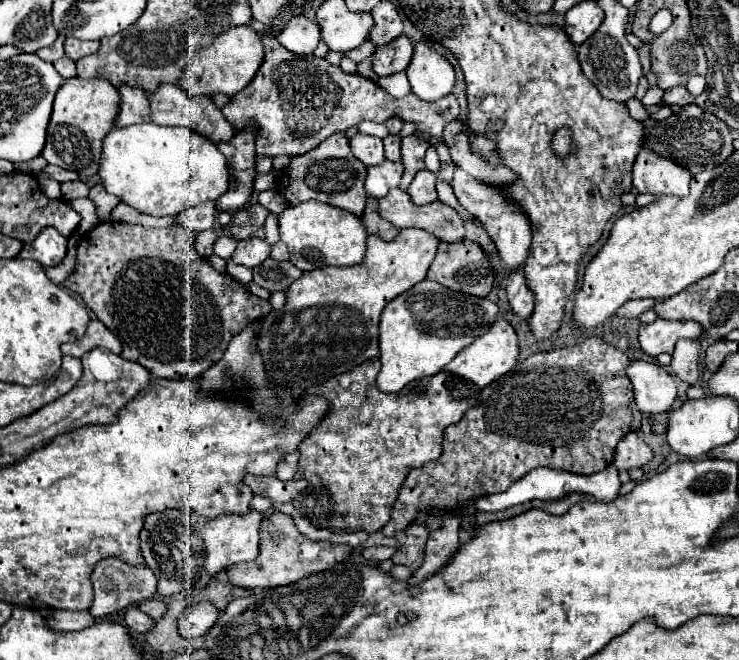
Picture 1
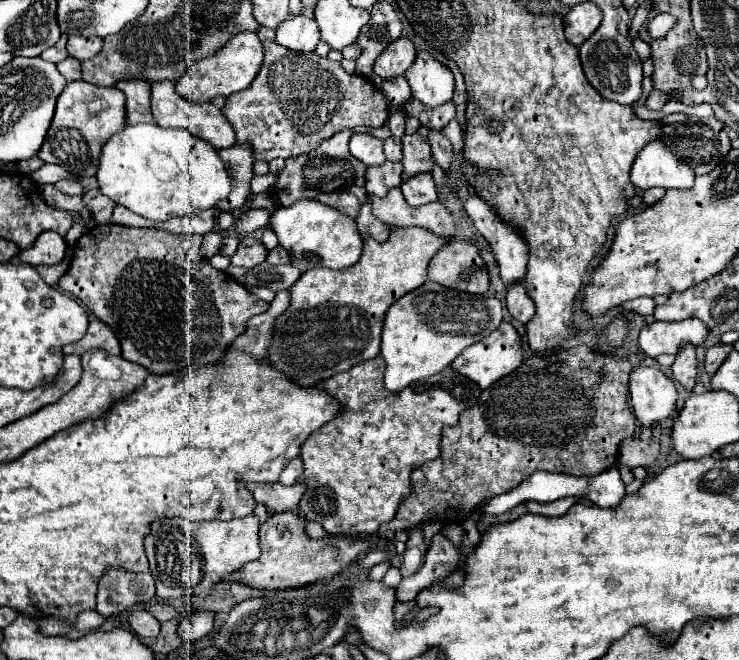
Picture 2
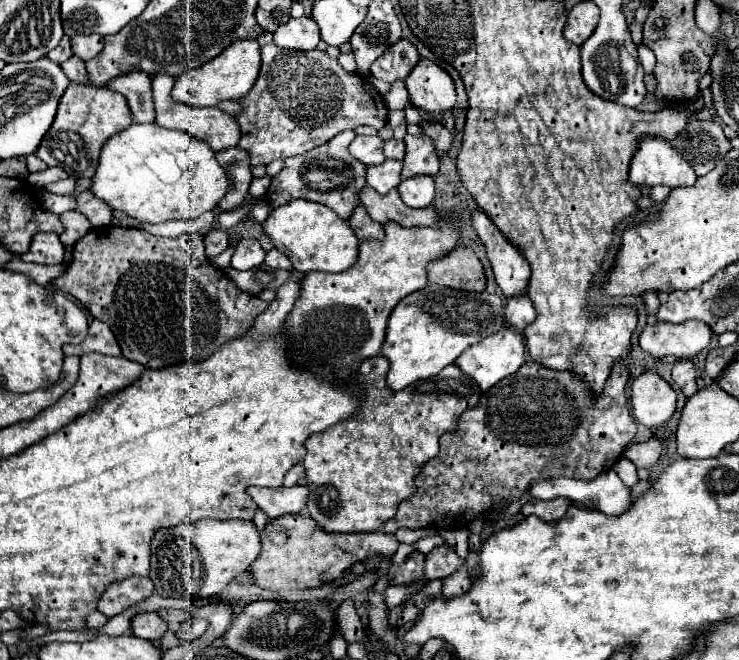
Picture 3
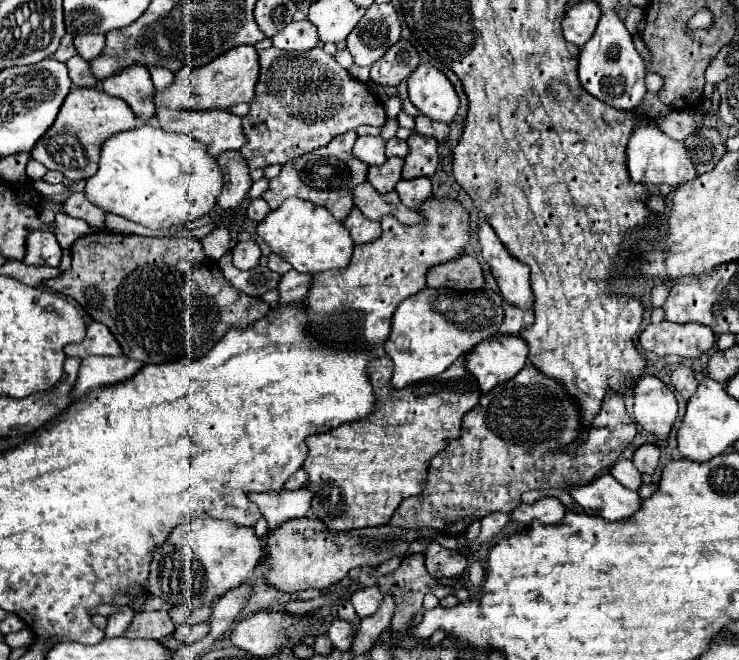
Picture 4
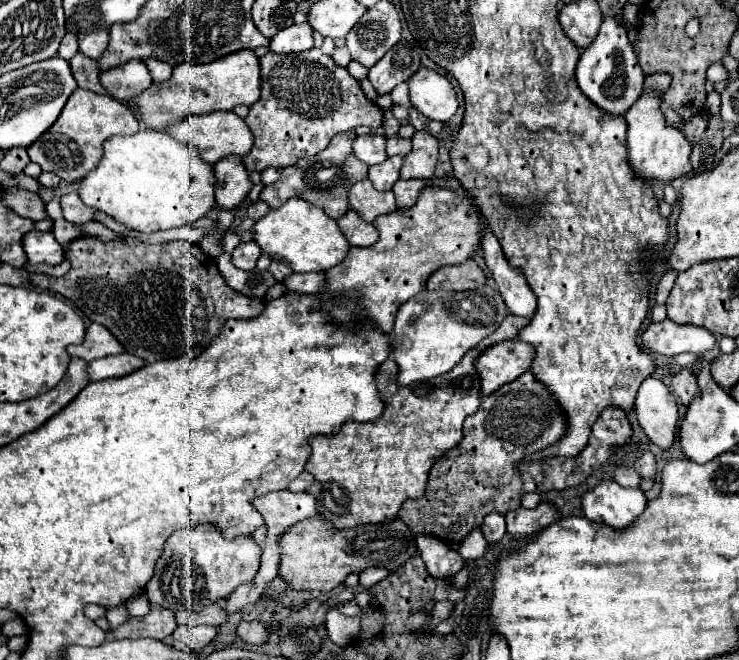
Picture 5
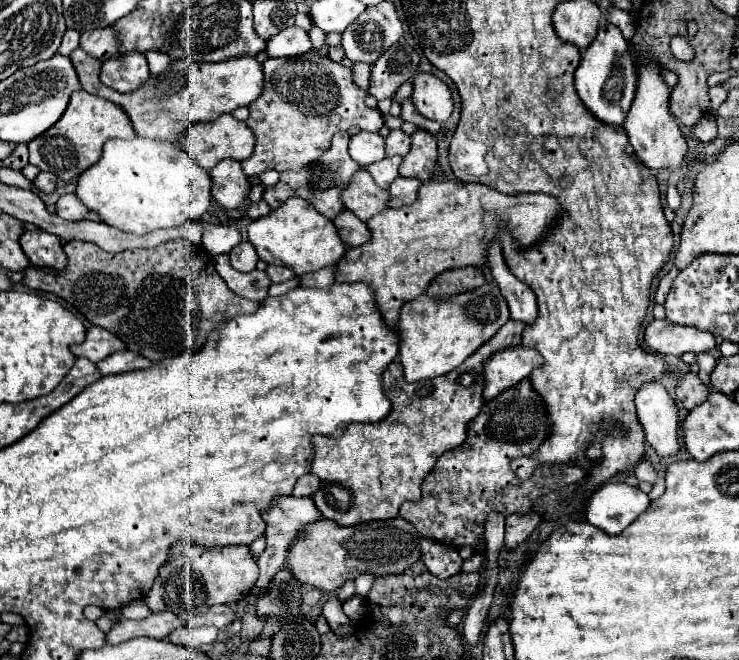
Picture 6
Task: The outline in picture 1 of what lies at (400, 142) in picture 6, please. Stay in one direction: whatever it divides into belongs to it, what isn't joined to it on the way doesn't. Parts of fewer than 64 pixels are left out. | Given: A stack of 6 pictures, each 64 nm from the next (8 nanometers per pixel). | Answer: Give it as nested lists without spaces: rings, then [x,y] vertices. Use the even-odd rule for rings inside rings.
[[[386,136],[384,148],[388,160],[400,160],[400,136]]]

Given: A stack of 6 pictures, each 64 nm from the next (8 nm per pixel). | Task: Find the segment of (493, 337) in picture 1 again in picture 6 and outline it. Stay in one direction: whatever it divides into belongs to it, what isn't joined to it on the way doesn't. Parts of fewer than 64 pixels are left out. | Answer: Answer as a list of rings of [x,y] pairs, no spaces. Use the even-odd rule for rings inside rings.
[[[506,348],[486,362],[486,392],[484,398],[492,400],[500,392],[526,380],[534,368],[544,364],[542,356],[530,348]]]

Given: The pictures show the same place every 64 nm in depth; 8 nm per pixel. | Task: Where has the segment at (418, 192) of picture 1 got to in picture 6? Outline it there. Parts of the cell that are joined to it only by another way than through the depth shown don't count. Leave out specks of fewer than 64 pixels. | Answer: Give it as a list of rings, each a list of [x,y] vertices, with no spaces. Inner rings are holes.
[[[398,176],[392,186],[388,188],[390,192],[390,200],[388,200],[388,208],[402,208],[408,206],[416,200],[416,190],[420,188],[420,180],[414,178],[402,178]]]

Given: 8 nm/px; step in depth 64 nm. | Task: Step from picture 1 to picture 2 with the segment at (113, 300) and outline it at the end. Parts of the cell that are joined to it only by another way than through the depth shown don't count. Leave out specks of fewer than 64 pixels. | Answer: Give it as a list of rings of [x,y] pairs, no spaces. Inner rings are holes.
[[[118,224],[94,226],[76,242],[72,264],[58,280],[58,286],[80,298],[98,320],[112,328],[126,360],[142,364],[152,374],[202,368],[210,362],[218,362],[236,336],[246,330],[246,322],[266,312],[268,304],[226,272],[212,268],[210,262],[200,256],[200,244],[202,236],[194,234],[170,236],[154,228],[128,228]]]

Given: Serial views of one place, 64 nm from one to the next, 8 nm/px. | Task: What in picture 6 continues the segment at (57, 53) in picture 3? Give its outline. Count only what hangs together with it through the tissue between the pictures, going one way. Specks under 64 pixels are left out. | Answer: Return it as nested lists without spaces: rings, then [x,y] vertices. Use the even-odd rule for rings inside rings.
[[[66,30],[66,32],[64,32],[64,38],[62,38],[62,44],[60,44],[60,48],[58,48],[58,52],[60,52],[62,56],[70,56],[70,52],[76,50],[76,48],[80,46],[78,40],[80,40],[80,32]]]

